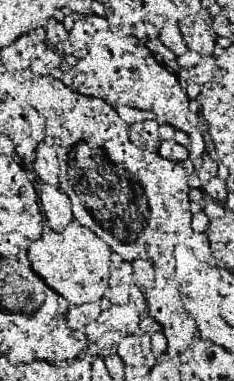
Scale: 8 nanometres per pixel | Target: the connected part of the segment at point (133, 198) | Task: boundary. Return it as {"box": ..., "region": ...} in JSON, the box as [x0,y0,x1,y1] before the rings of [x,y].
{"box":[29,77,211,355],"region":[[[51,77],[35,79],[29,87],[29,105],[37,109],[45,117],[45,143],[53,147],[57,161],[61,165],[59,173],[59,189],[67,193],[73,205],[75,221],[93,231],[101,243],[105,243],[111,253],[119,255],[125,261],[145,259],[155,269],[155,283],[147,291],[147,305],[151,317],[163,325],[165,337],[169,341],[169,355],[175,355],[197,335],[197,325],[193,317],[183,309],[179,297],[179,285],[173,279],[173,249],[179,243],[185,243],[197,253],[211,253],[209,239],[205,233],[193,231],[191,221],[193,213],[189,211],[189,185],[187,175],[191,173],[191,161],[169,161],[159,157],[157,153],[147,153],[137,149],[129,141],[129,125],[117,115],[115,107],[101,99],[91,99],[75,93],[71,87],[63,85],[63,81],[55,81]]]}

